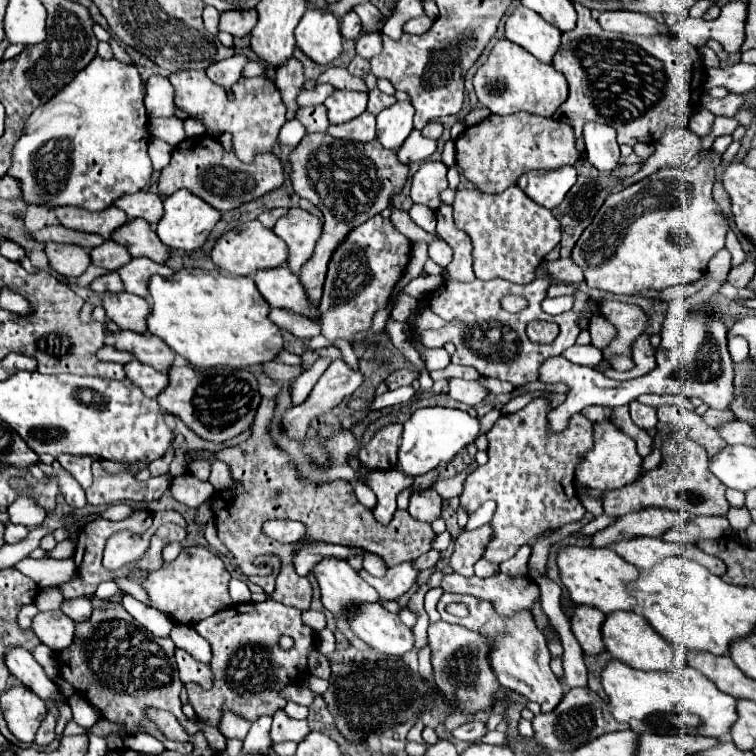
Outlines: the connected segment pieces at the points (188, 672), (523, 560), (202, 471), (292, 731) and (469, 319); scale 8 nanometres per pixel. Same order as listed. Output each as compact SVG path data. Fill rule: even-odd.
M175 648L175 662L177 662L177 668L179 668L179 678L181 678L181 682L183 684L187 684L187 682L197 682L197 684L201 684L203 688L211 688L211 670L205 666L205 664L201 664L201 662L197 662L197 660L193 660L185 650L181 650L181 648Z
M527 544L521 546L513 558L509 558L501 564L501 572L509 574L509 576L529 576L529 568L527 568L529 556L531 556L531 546L527 546Z
M191 460L191 462L187 464L187 470L189 470L189 474L197 476L199 480L207 480L207 478L209 478L209 462Z
M277 710L273 715L273 728L269 732L273 744L277 742L285 742L285 740L293 740L293 742L299 742L299 738L305 738L305 734L309 732L309 726L307 726L307 720L295 720L295 718L289 718L285 714L285 710Z
M495 278L489 282L481 282L481 280L445 282L429 296L429 306L443 320L449 322L453 318L459 318L461 324L459 326L445 324L439 330L429 330L423 334L421 340L429 348L439 348L447 342L453 342L457 348L453 354L453 364L473 366L483 376L495 376L499 380L511 382L513 386L523 386L527 382L535 382L539 376L541 362L545 358L559 356L565 348L573 346L577 334L581 332L581 328L577 324L579 314L574 311L570 310L557 314L557 316L551 316L541 310L541 302L547 294L547 288L549 288L549 278L537 278L531 284L511 284L501 278ZM509 294L523 296L525 300L529 300L529 306L517 314L503 310L501 298L509 296ZM543 318L559 324L559 328L561 328L561 332L549 346L533 344L525 334L525 324L529 324L531 320L543 320Z

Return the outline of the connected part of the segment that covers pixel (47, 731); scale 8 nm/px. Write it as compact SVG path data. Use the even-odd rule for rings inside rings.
M47 714L47 718L41 722L37 734L35 734L35 744L37 746L49 746L55 740L55 716Z

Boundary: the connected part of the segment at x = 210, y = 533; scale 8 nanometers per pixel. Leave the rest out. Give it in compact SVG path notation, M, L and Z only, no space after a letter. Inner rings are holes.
M211 518L209 522L207 522L207 530L205 530L205 538L207 538L207 542L219 552L219 554L223 554L223 556L227 556L227 558L231 558L231 554L229 554L229 550L221 544L221 540L219 540L219 536L217 536L217 526L215 526L215 520Z

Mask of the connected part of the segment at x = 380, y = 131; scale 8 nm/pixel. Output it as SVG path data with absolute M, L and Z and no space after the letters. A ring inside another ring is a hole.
M395 102L377 114L377 138L389 150L401 148L413 130L413 106L409 102Z

